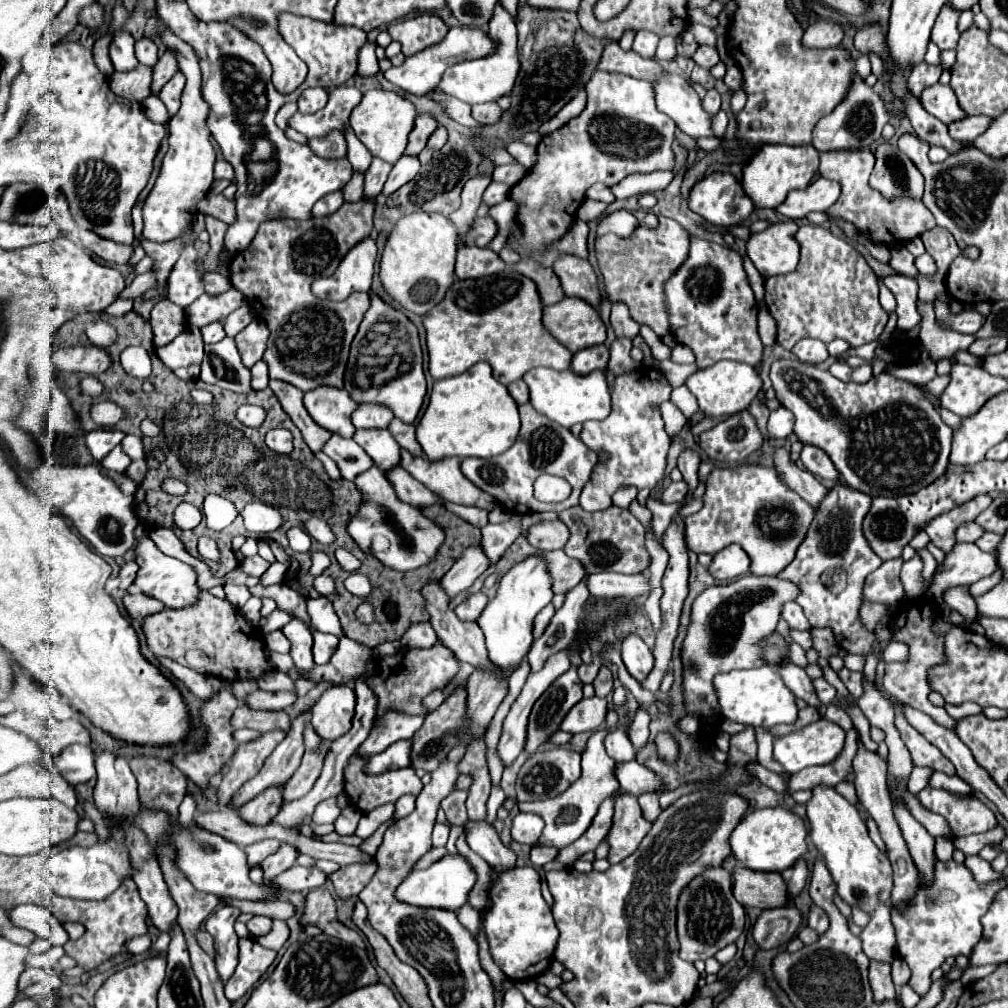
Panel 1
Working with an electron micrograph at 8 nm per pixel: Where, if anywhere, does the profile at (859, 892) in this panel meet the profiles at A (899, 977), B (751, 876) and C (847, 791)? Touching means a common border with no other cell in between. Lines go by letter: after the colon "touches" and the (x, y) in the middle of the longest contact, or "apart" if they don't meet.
A: apart
B: apart
C: touches (844, 798)

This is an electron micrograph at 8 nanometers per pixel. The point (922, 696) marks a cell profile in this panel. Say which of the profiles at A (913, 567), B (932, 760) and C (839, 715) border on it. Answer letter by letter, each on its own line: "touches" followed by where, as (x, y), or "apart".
A: touches (916, 597)
B: touches (897, 700)
C: apart

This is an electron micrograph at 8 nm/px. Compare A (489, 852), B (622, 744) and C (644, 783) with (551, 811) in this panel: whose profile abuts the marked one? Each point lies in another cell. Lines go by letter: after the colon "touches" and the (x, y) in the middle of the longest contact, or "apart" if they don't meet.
A: apart
B: touches (605, 749)
C: touches (616, 777)

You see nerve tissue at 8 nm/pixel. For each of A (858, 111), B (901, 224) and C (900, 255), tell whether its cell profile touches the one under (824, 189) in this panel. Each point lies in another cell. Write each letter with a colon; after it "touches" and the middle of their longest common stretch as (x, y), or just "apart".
A: apart
B: touches (839, 188)
C: apart

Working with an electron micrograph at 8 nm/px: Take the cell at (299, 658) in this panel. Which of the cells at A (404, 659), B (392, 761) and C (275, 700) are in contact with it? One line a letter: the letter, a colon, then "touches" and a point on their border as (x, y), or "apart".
A: apart
B: apart
C: apart

